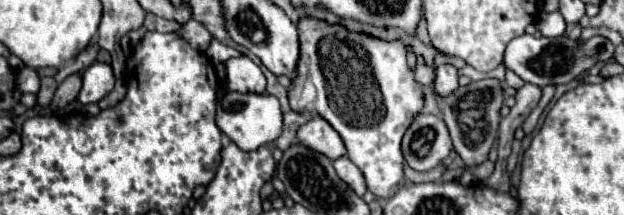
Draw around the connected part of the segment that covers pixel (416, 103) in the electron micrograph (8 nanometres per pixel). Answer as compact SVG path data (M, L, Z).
M301 17L297 29L299 61L287 89L291 109L323 117L341 135L347 157L367 179L367 189L391 197L403 179L401 137L423 109L423 85L415 81L403 43L355 33L315 17Z

